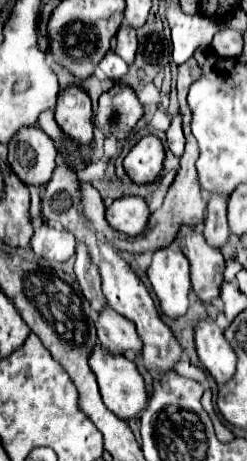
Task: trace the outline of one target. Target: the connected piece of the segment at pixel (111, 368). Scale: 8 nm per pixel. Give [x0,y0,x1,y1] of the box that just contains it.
[91,346,147,420]

